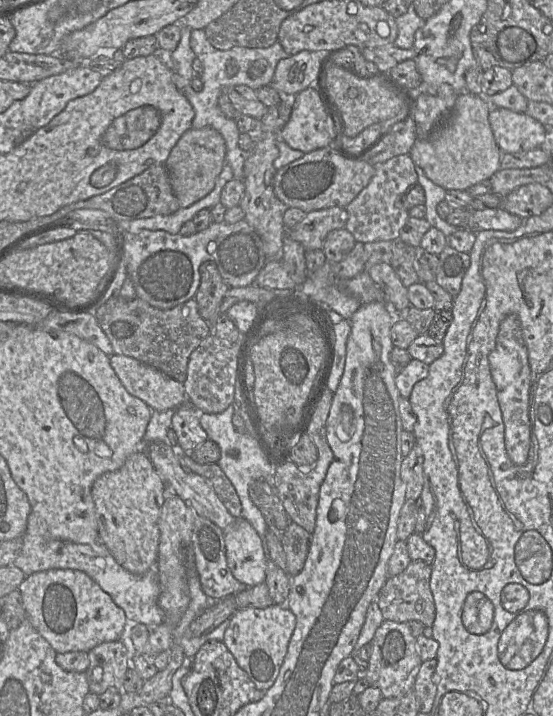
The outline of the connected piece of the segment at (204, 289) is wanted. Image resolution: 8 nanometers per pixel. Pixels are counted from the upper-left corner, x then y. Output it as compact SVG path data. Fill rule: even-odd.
M214 261L204 262L200 266L200 278L195 300L201 317L210 320L219 311L230 287L221 277Z

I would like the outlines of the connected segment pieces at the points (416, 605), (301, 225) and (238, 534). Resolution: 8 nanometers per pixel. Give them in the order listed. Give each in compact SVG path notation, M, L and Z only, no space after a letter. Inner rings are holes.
M411 561L398 575L389 576L376 600L384 620L403 622L419 621L425 627L432 627L435 620L435 605L430 589L431 565L423 561Z
M330 207L309 212L287 235L299 242L306 251L322 249L327 234L346 226L348 212L343 207Z
M240 517L223 531L227 564L233 576L247 587L265 582L268 558L253 526Z

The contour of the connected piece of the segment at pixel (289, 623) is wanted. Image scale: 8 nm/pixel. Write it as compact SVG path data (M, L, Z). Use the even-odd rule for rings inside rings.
M285 605L238 609L230 618L224 644L256 688L267 691L275 683L296 627L296 617Z

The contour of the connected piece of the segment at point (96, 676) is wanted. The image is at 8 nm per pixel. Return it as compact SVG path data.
M118 641L104 642L88 652L86 673L89 692L100 696L109 688L122 690L125 673L130 668L129 652Z

